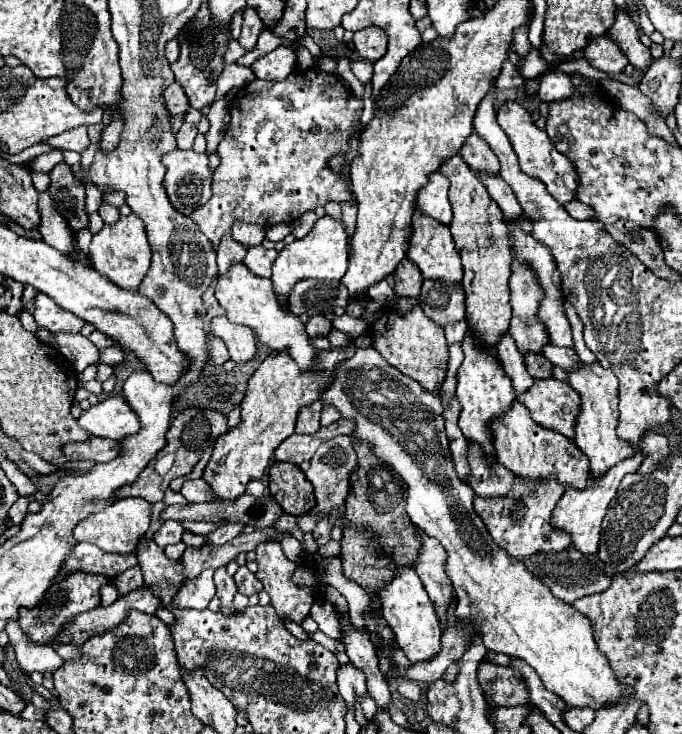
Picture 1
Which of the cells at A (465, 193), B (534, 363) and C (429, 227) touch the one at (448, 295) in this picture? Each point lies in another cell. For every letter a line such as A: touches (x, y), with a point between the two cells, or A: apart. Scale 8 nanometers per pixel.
A: touches (464, 302)
B: apart
C: touches (442, 283)

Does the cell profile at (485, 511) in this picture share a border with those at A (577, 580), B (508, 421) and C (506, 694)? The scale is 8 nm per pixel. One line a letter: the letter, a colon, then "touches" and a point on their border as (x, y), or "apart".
A: touches (545, 551)
B: touches (541, 478)
C: apart

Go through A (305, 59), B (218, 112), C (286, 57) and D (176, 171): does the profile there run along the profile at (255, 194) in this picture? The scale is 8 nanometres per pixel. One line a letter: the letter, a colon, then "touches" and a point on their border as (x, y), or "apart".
A: touches (306, 69)
B: touches (227, 126)
C: touches (275, 80)
D: touches (209, 198)

